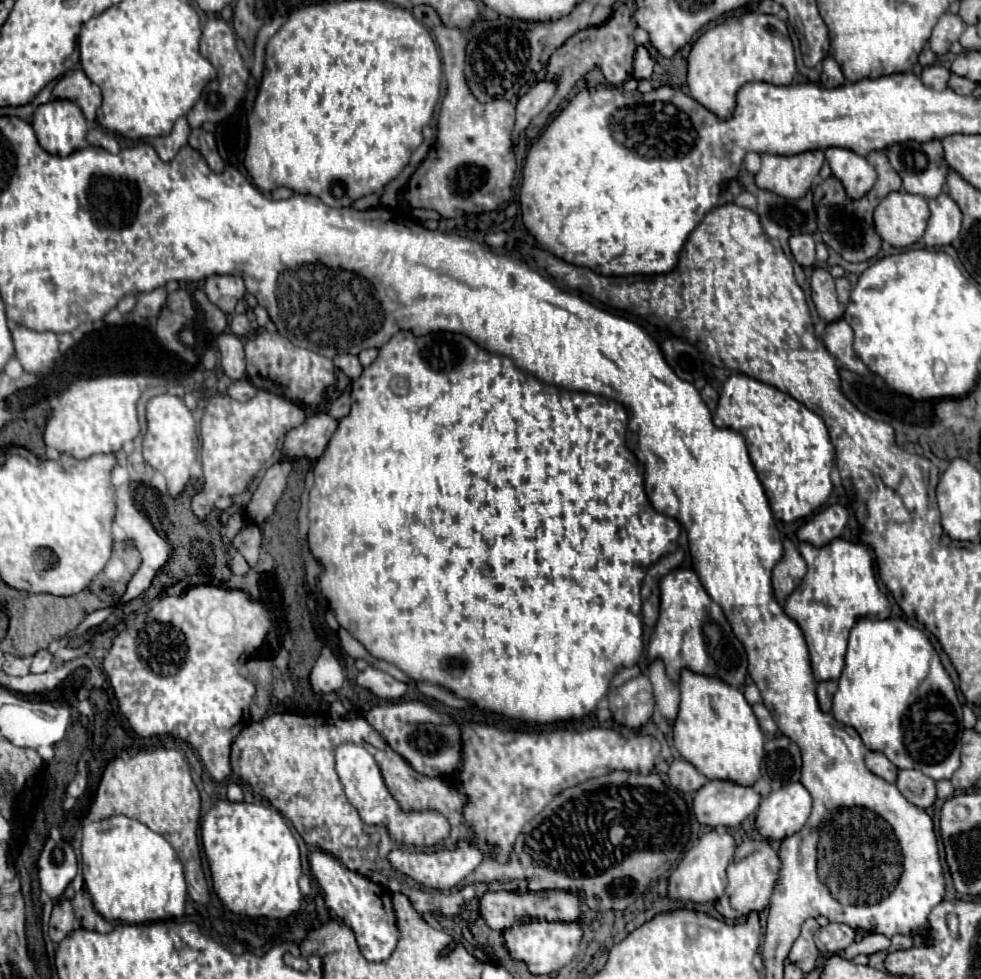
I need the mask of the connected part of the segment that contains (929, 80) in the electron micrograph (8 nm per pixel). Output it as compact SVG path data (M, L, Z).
M930 65L930 67L924 67L920 79L922 79L924 85L940 91L940 89L946 89L948 75L950 75L950 71L946 67L942 67L942 65Z

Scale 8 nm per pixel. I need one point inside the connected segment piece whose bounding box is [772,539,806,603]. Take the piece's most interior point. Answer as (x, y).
(789, 571)

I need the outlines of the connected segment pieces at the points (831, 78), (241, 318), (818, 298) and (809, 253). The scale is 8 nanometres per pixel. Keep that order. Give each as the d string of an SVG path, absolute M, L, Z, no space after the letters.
M826 57L822 61L822 75L820 75L820 83L824 87L840 87L844 83L844 75L838 67L838 63L832 57Z
M234 315L230 321L230 331L238 337L244 337L250 333L250 321L246 315Z
M814 269L812 279L812 301L816 305L816 311L824 323L836 323L842 319L842 305L836 297L834 289L834 277L826 269Z
M796 235L790 239L790 251L798 265L812 269L816 265L816 241L810 235Z

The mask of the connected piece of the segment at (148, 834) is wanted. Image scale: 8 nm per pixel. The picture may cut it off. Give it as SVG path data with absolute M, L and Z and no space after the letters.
M116 815L86 823L82 835L82 875L94 909L108 921L148 923L184 915L186 881L172 845L144 823Z

